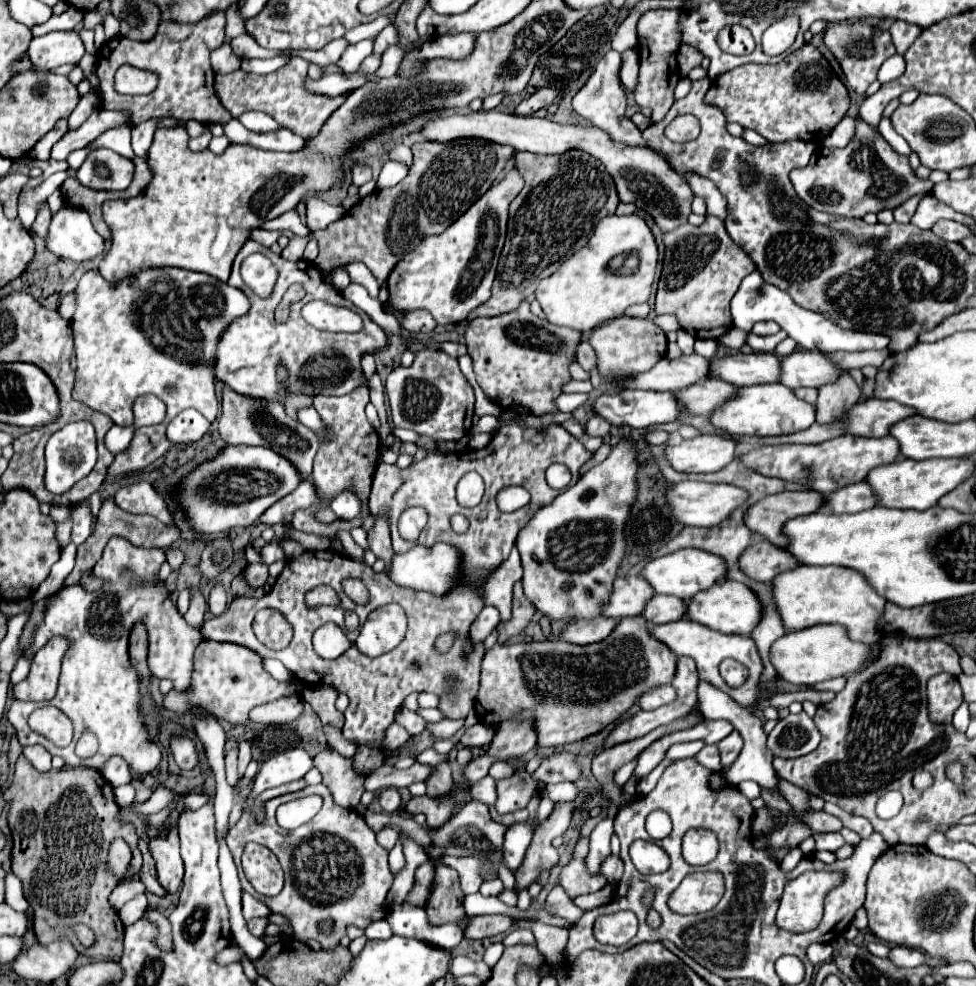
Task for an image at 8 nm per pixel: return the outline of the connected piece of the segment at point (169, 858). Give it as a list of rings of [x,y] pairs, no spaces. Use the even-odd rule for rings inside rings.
[[[176,823],[166,827],[166,837],[150,841],[150,853],[152,853],[154,861],[156,861],[158,881],[168,893],[176,893],[180,889],[180,885],[182,885],[184,865],[182,865],[178,845],[180,845],[180,841],[178,841]]]

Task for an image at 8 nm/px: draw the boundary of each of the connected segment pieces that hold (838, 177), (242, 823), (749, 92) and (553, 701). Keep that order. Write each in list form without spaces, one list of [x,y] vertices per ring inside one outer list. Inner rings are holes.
[[[858,119],[856,135],[844,149],[822,149],[816,153],[806,169],[794,169],[790,173],[792,185],[800,199],[816,209],[840,217],[862,219],[866,213],[878,213],[882,209],[896,209],[914,195],[926,195],[934,183],[920,179],[908,163],[908,157],[900,157],[884,137]]]
[[[314,785],[314,787],[304,787],[296,793],[288,793],[276,799],[266,801],[266,819],[262,825],[256,825],[250,815],[242,815],[240,821],[228,831],[228,847],[234,855],[236,865],[240,865],[240,855],[242,849],[246,847],[246,843],[254,841],[260,845],[266,845],[272,853],[276,853],[282,869],[284,869],[284,889],[276,895],[276,897],[264,897],[260,895],[254,887],[248,887],[248,879],[242,871],[242,867],[238,867],[240,873],[240,883],[242,889],[248,891],[252,897],[260,899],[272,913],[284,915],[288,919],[288,925],[294,929],[292,939],[308,943],[310,939],[320,941],[322,951],[332,951],[338,947],[340,939],[346,935],[348,927],[360,927],[366,929],[370,923],[382,921],[388,915],[388,891],[392,889],[392,881],[394,875],[390,871],[388,865],[388,851],[376,841],[376,833],[368,827],[368,823],[364,821],[364,817],[356,811],[356,809],[346,809],[340,807],[334,797],[330,795],[330,789],[326,785]],[[310,793],[318,793],[324,797],[324,805],[322,811],[318,815],[322,815],[322,821],[318,821],[318,815],[294,829],[294,831],[284,831],[278,823],[276,823],[276,807],[280,803],[286,803],[290,799],[296,797],[304,797]],[[308,841],[308,861],[294,861],[294,851]],[[332,919],[336,923],[336,933],[332,937],[322,937],[316,931],[316,925],[320,921]]]
[[[806,43],[798,51],[792,51],[786,59],[782,59],[776,65],[748,63],[748,65],[742,65],[742,67],[736,67],[718,75],[712,81],[704,101],[720,107],[728,123],[740,123],[746,129],[754,129],[756,133],[760,133],[772,143],[802,139],[802,141],[812,141],[816,145],[822,145],[822,139],[832,133],[834,125],[846,115],[850,107],[848,89],[832,71],[826,57],[822,57],[822,53],[812,43]]]
[[[640,615],[624,617],[610,633],[610,637],[606,637],[602,643],[592,645],[574,645],[566,641],[518,645],[496,643],[482,659],[480,689],[476,697],[476,713],[480,721],[486,725],[496,725],[520,709],[530,709],[536,715],[538,743],[542,747],[556,747],[580,741],[598,733],[608,723],[616,721],[626,709],[630,709],[644,689],[668,685],[674,677],[676,655],[670,653],[670,649],[662,641],[652,637],[646,625],[646,619],[642,619]]]

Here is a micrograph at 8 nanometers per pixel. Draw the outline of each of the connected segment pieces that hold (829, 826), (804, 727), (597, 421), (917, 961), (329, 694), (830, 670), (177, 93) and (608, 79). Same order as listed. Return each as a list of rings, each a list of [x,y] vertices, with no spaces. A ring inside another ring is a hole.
[[[816,811],[816,813],[808,813],[804,817],[804,821],[810,825],[810,829],[814,833],[830,833],[830,831],[840,831],[842,829],[842,821],[834,815],[828,815],[824,811]]]
[[[802,711],[798,715],[788,715],[780,719],[778,725],[768,735],[768,751],[774,757],[794,759],[812,753],[820,743],[820,731],[814,721]]]
[[[596,415],[596,417],[592,417],[586,423],[586,435],[590,435],[590,437],[604,437],[604,435],[608,435],[610,427],[612,425],[606,419],[602,419],[600,415]]]
[[[892,947],[890,949],[890,961],[898,967],[920,967],[924,965],[924,953],[920,949],[910,947]]]
[[[316,685],[316,687],[308,687],[302,691],[302,697],[306,703],[312,705],[312,709],[318,713],[322,725],[328,727],[336,727],[342,729],[344,725],[344,713],[340,713],[336,709],[336,699],[338,693],[326,685]]]
[[[818,625],[780,637],[770,649],[770,661],[784,681],[794,685],[814,685],[860,671],[860,667],[872,661],[872,649],[860,641],[852,641],[842,625]]]
[[[212,11],[208,17],[200,19],[198,23],[178,23],[178,21],[170,21],[170,19],[162,19],[158,25],[158,33],[154,35],[154,39],[150,41],[130,41],[126,37],[120,37],[118,43],[108,41],[106,47],[102,47],[98,51],[98,77],[100,77],[100,85],[102,85],[102,109],[128,109],[132,113],[132,121],[140,123],[146,121],[150,117],[176,117],[180,121],[200,121],[200,123],[210,123],[210,101],[218,101],[218,95],[214,91],[214,71],[210,65],[210,53],[214,49],[218,49],[224,43],[224,25],[226,25],[226,17],[222,11]],[[122,63],[132,63],[136,67],[142,69],[150,69],[156,71],[160,77],[158,87],[150,93],[150,95],[118,95],[114,91],[114,73]]]
[[[608,51],[596,65],[594,73],[586,81],[586,85],[574,95],[572,99],[572,109],[586,121],[590,121],[594,127],[606,131],[612,141],[622,143],[622,145],[632,145],[632,147],[648,147],[648,143],[642,137],[642,131],[632,123],[632,119],[626,115],[628,101],[626,101],[626,89],[620,81],[620,53],[618,51]]]

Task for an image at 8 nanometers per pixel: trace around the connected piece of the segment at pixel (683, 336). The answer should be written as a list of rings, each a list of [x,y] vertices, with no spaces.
[[[682,329],[678,331],[678,347],[682,349],[682,353],[686,353],[686,355],[688,353],[694,353],[694,341],[696,339],[690,337],[686,331],[682,331]]]

